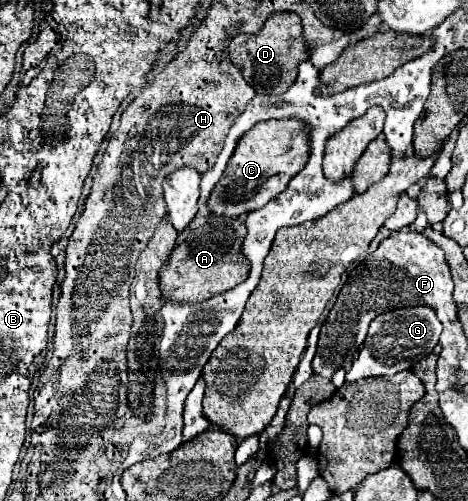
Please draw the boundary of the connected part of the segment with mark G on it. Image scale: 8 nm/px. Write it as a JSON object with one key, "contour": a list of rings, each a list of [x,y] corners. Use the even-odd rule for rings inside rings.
{"contour":[[[403,307],[377,315],[369,325],[363,349],[353,359],[351,369],[347,371],[347,381],[359,381],[365,377],[391,377],[399,371],[413,369],[417,361],[421,361],[423,357],[427,357],[427,353],[433,351],[439,341],[441,329],[443,327],[431,307]],[[391,331],[397,333],[391,335]]]}

